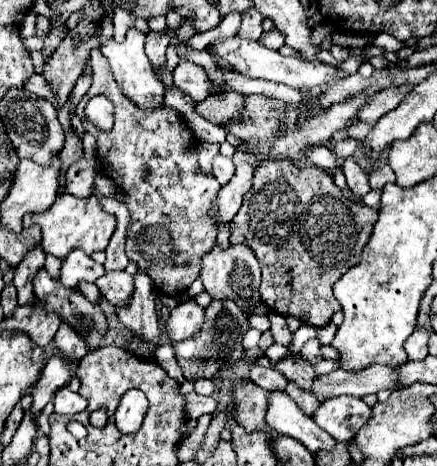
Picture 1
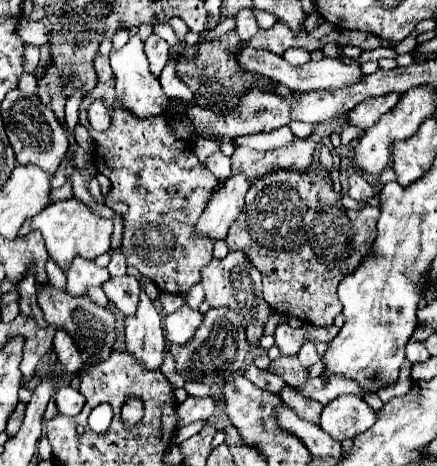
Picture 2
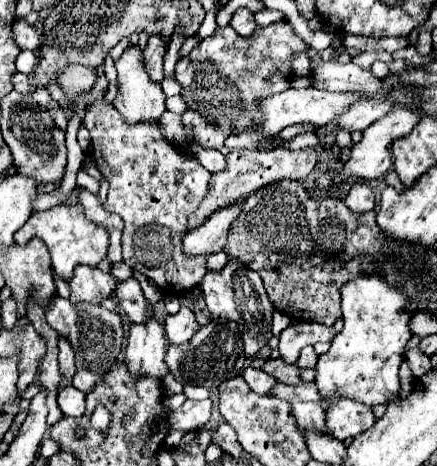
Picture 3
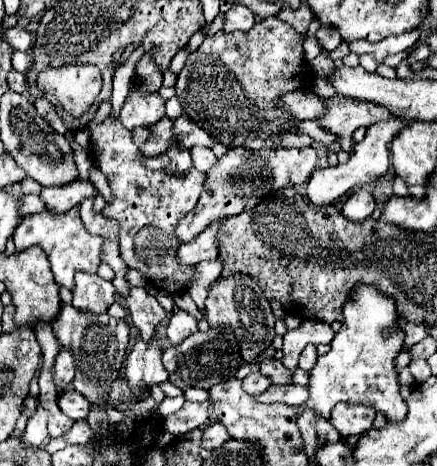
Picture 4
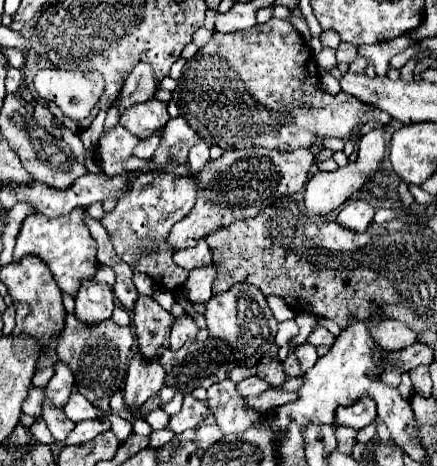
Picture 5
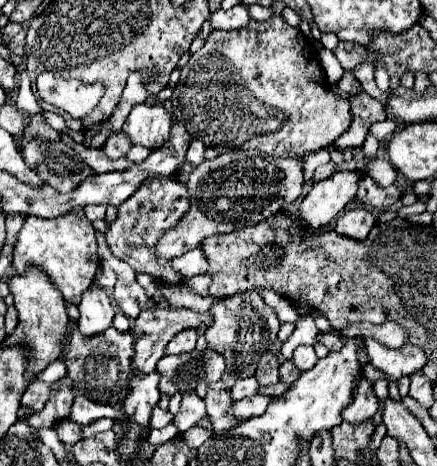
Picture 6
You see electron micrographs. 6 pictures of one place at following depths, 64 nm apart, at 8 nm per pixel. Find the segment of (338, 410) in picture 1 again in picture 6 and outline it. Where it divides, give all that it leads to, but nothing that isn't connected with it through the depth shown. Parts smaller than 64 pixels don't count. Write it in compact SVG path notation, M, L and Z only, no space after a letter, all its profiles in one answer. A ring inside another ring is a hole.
M360 380L360 384L356 384L354 392L352 392L354 400L352 404L344 410L344 420L350 424L358 424L364 420L374 418L376 410L378 410L378 398L374 394L374 384L370 380Z

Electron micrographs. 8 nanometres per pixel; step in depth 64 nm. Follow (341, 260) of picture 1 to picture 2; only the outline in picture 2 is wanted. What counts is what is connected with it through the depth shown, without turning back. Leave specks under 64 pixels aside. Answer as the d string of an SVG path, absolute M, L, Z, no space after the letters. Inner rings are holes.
M272 172L272 176L264 176L256 180L248 194L244 212L228 230L228 250L240 250L248 256L248 260L262 272L264 280L264 300L284 316L294 316L306 324L314 326L332 326L334 318L340 314L340 300L336 288L344 276L354 272L364 256L370 252L376 240L376 220L378 210L374 206L366 206L356 210L354 216L350 210L344 210L340 204L340 194L328 186L320 172Z

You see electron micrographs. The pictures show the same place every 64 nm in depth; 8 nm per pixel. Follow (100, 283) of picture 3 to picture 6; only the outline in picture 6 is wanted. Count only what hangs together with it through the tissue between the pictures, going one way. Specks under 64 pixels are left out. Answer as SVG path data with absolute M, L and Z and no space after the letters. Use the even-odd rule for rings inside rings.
M88 288L88 292L84 292L82 296L78 310L80 310L78 332L84 338L102 334L106 328L112 326L112 318L116 314L110 296L104 288Z

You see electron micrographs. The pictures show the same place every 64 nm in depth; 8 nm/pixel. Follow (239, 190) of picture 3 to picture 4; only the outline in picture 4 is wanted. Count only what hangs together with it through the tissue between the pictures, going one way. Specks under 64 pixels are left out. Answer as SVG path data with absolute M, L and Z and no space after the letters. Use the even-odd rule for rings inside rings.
M312 146L300 149L264 148L264 150L234 150L234 152L230 150L228 154L218 158L216 164L208 170L204 190L200 194L196 208L188 216L184 216L184 220L180 220L180 224L176 226L178 242L182 244L192 242L210 224L238 216L254 208L266 196L286 186L298 186L306 182L310 178L312 168L316 166L316 160L318 156Z

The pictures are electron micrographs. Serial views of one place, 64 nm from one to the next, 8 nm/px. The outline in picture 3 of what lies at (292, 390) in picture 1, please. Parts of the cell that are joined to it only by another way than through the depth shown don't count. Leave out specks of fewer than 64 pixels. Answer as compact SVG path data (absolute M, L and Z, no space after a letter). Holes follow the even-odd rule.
M296 402L292 404L292 410L302 432L330 434L326 428L326 412L318 402Z

